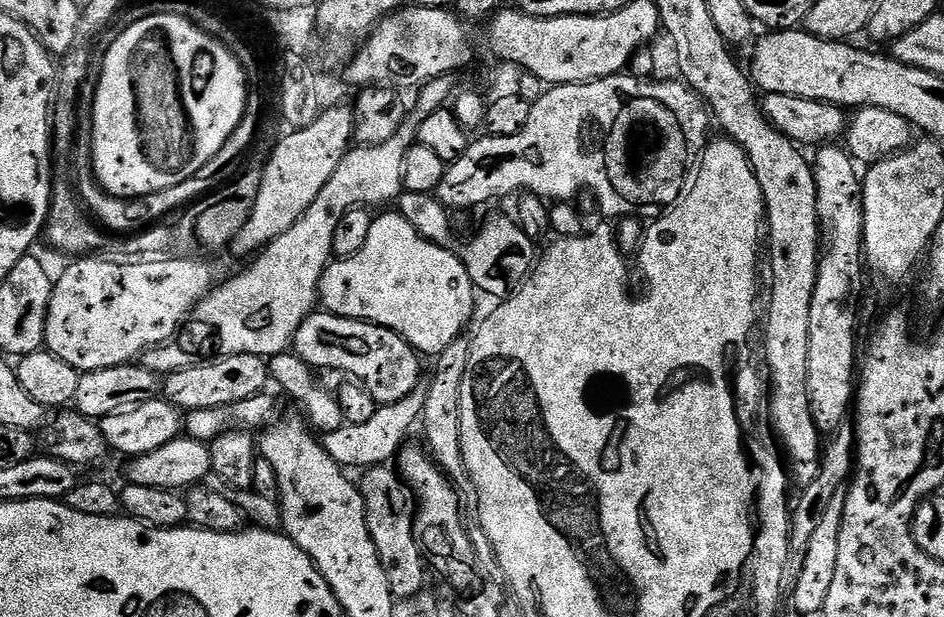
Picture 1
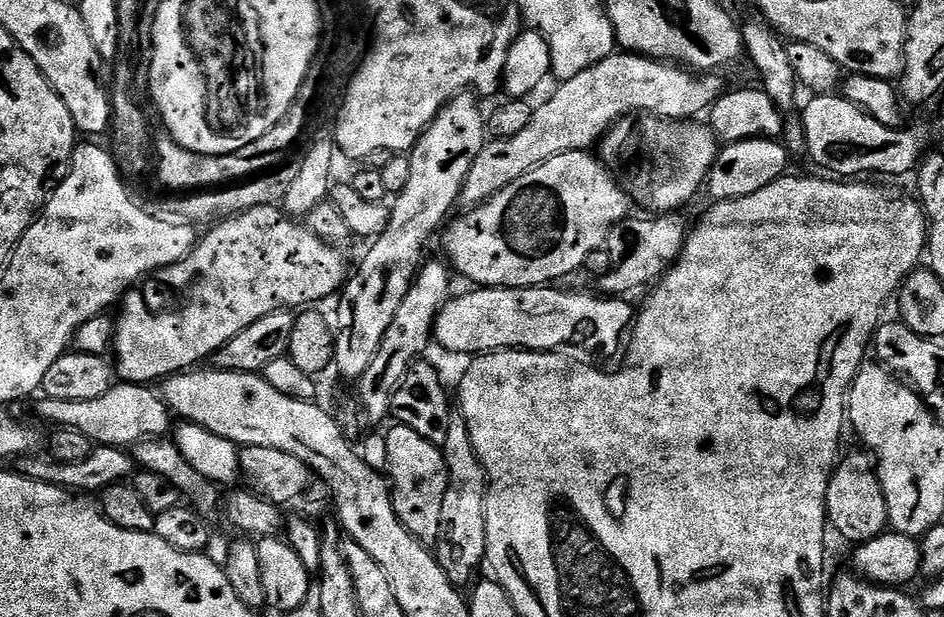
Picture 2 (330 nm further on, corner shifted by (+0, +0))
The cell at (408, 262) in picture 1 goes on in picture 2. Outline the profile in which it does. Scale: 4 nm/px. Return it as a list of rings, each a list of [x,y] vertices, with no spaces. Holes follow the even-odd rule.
[[[541,286],[538,288],[481,288],[468,290],[472,292],[464,292],[460,297],[449,299],[448,303],[438,314],[436,319],[436,327],[434,329],[434,340],[438,345],[441,344],[448,352],[472,352],[471,354],[483,354],[485,352],[498,352],[501,350],[527,350],[530,352],[554,352],[557,350],[567,349],[567,344],[585,344],[588,348],[600,348],[600,352],[604,356],[612,356],[616,351],[621,351],[622,345],[625,343],[626,337],[629,335],[630,329],[634,324],[634,308],[627,304],[627,299],[613,298],[603,294],[595,294],[591,296],[588,292],[563,292],[560,286]]]

